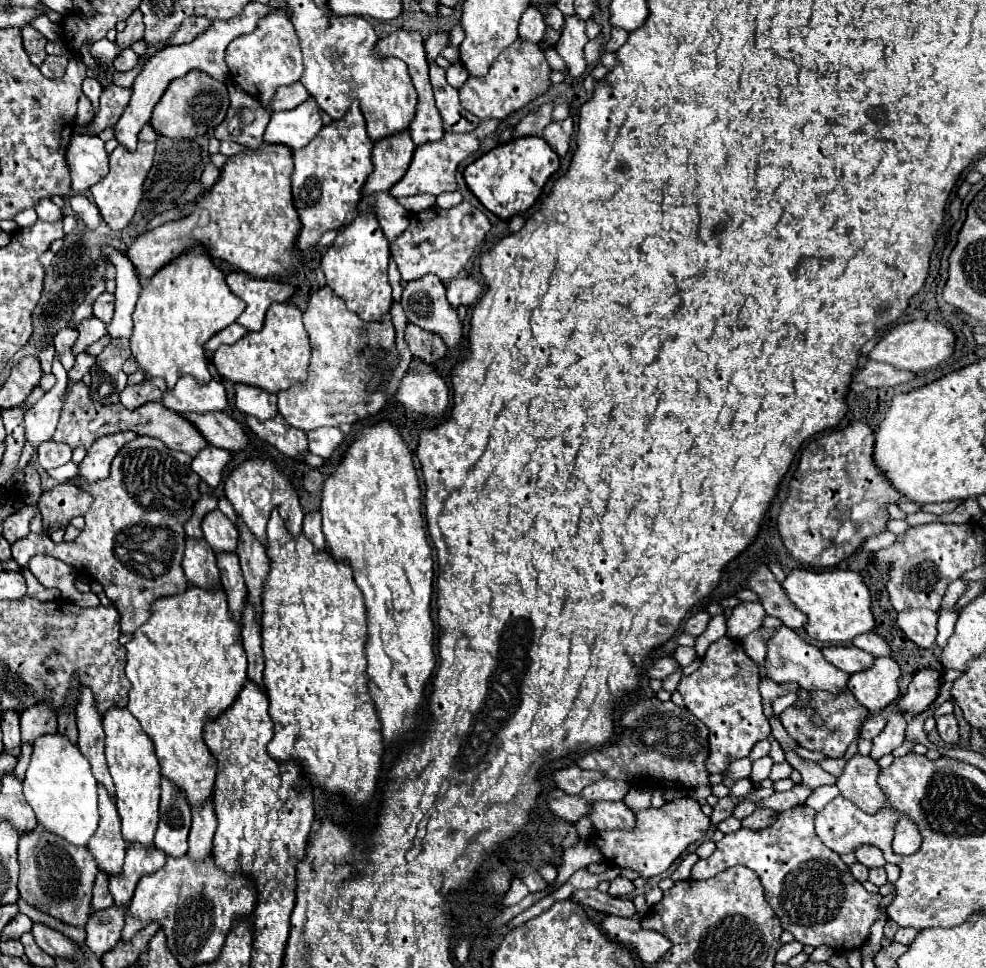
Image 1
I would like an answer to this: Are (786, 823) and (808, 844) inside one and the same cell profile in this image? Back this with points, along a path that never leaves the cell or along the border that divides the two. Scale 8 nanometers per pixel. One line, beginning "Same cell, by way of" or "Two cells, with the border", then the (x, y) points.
Same cell, by way of (785, 836), (796, 842)

